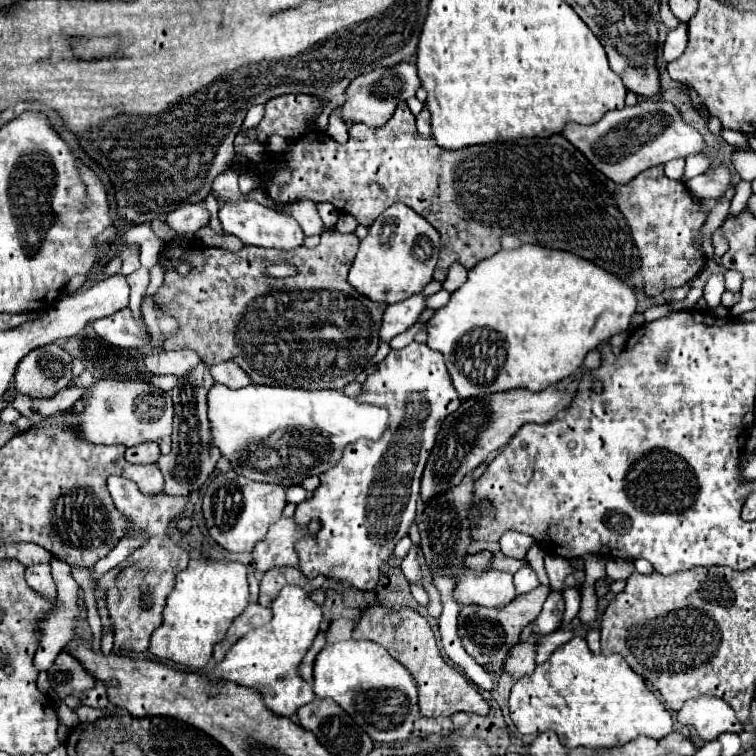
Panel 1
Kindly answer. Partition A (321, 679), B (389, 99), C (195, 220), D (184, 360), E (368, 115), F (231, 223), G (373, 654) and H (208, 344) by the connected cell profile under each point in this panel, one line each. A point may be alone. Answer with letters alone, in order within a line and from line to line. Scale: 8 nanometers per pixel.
A G
B E
C
D
F
H

